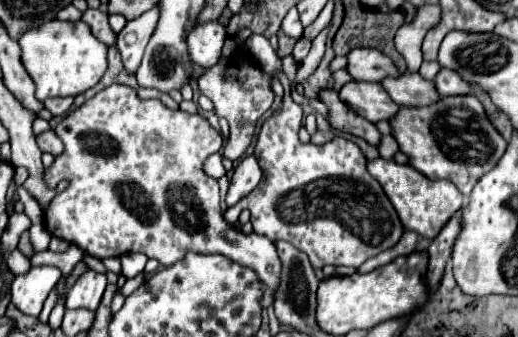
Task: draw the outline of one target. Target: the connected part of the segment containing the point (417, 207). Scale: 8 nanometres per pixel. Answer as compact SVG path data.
M377 157L367 161L367 171L381 183L385 195L393 203L397 215L401 217L403 227L419 233L421 237L437 237L439 229L447 223L447 219L463 207L463 195L451 181L431 181L411 165L399 165L393 159L387 161L383 157Z

